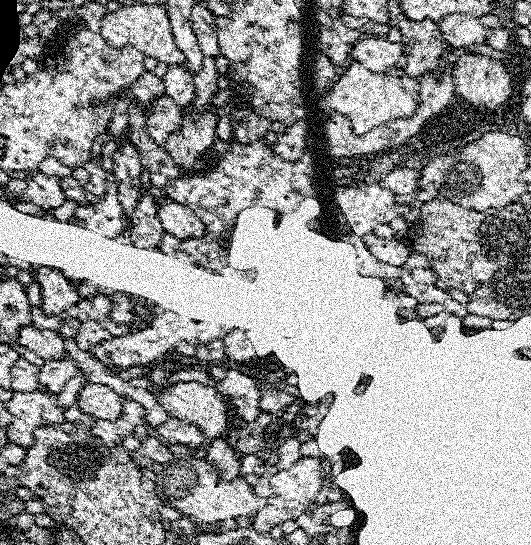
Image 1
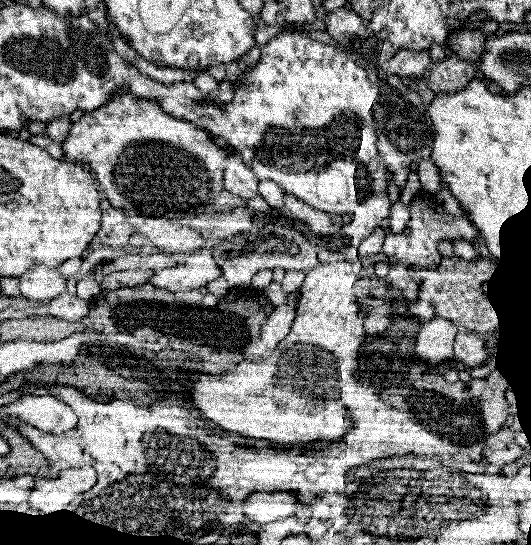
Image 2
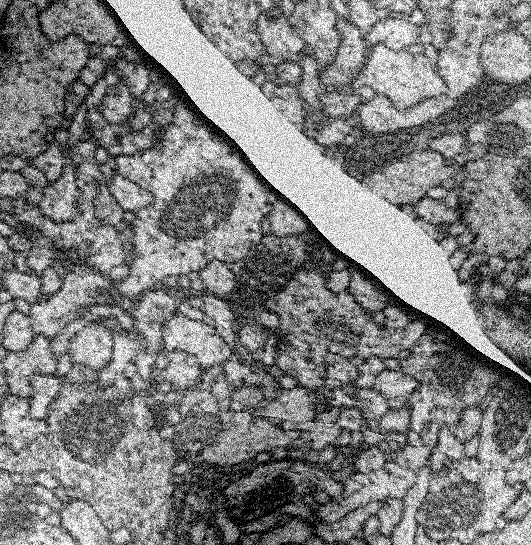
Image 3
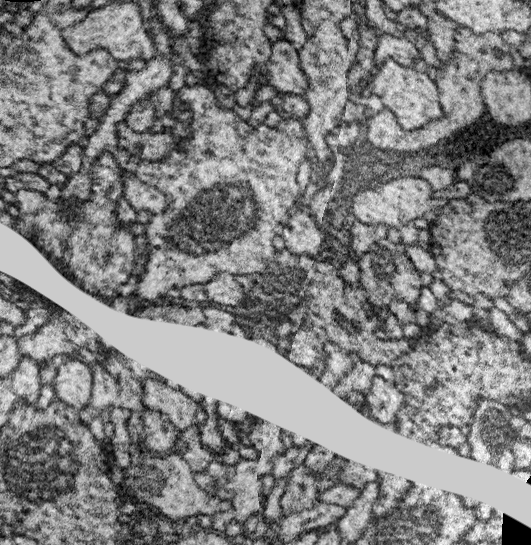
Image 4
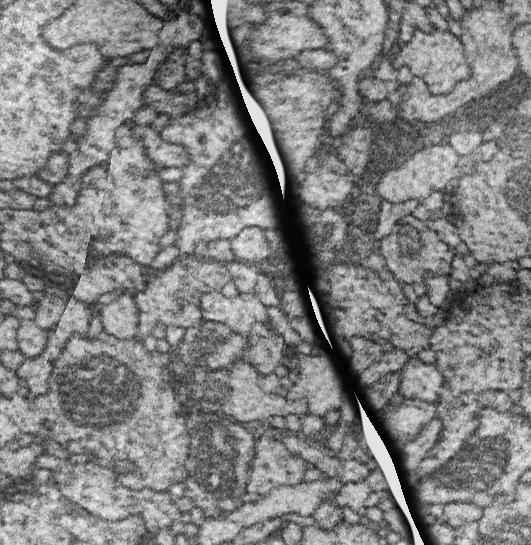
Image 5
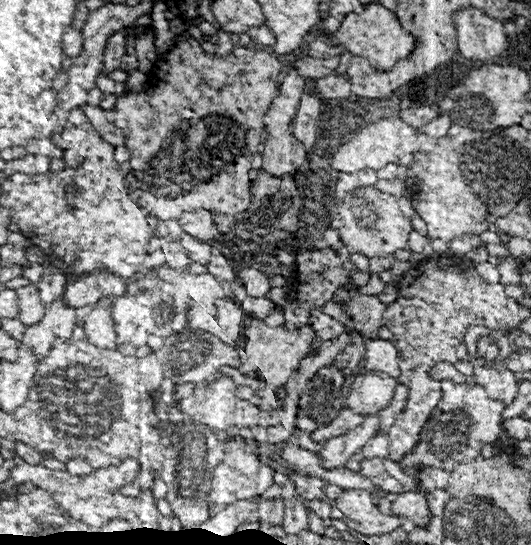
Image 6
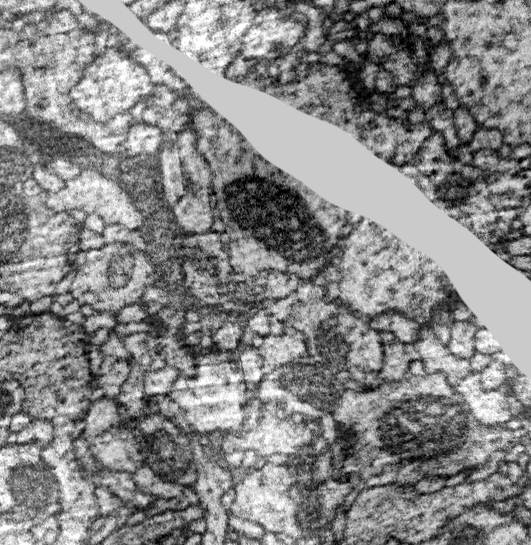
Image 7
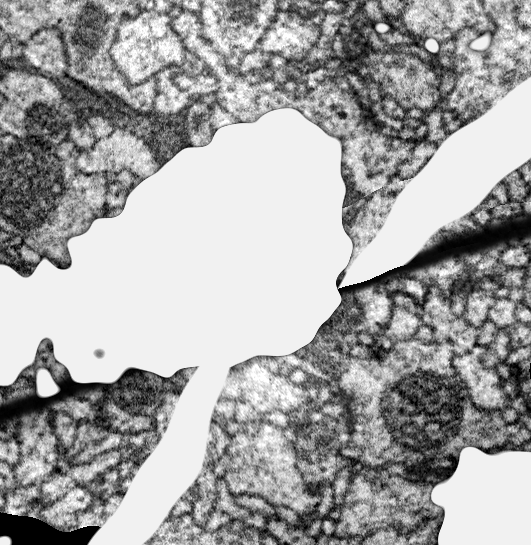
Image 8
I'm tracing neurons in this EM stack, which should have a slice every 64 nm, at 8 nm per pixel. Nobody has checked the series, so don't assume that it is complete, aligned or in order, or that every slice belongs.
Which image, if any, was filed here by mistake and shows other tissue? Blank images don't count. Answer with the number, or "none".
2

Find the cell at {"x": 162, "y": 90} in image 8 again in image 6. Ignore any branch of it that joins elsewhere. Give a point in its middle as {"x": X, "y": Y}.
{"x": 334, "y": 88}

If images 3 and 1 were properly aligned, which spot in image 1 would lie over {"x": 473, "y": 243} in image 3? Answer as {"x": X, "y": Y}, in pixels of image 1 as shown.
{"x": 422, "y": 282}

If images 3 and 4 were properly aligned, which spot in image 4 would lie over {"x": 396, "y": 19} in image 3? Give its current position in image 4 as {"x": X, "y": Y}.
{"x": 407, "y": 37}

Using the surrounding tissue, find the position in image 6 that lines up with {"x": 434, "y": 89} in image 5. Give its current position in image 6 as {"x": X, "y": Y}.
{"x": 375, "y": 67}

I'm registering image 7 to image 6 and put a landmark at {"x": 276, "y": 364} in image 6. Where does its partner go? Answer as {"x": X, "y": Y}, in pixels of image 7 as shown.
{"x": 210, "y": 418}

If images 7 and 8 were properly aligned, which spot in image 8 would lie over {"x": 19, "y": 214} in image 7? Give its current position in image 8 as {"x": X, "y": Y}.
{"x": 54, "y": 174}

